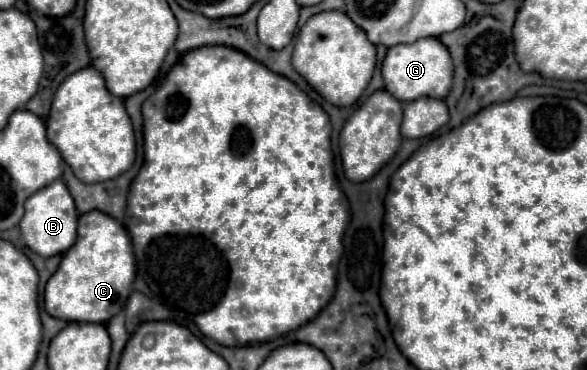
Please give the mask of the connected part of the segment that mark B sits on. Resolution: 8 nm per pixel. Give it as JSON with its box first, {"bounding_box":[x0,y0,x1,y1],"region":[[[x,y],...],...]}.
{"bounding_box":[20,179,78,257],"region":[[[56,179],[56,183],[36,191],[24,205],[24,217],[20,219],[20,231],[24,243],[42,257],[52,257],[58,253],[64,253],[72,243],[76,241],[76,219],[78,211],[74,207],[72,195],[68,193],[62,179]]]}

